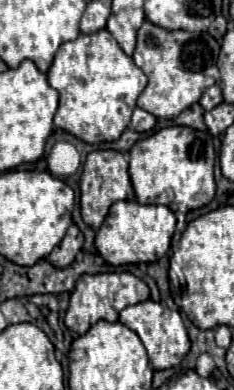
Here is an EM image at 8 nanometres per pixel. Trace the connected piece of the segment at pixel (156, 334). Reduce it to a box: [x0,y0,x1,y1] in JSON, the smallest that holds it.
[119,301,189,369]

